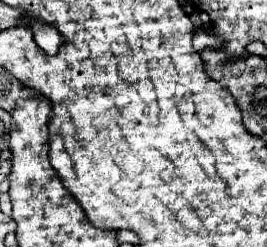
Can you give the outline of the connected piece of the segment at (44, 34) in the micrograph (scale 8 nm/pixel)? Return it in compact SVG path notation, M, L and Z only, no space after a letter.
M39 21L39 23L31 23L31 27L33 27L33 31L35 31L33 35L35 35L37 45L39 45L45 53L55 55L57 49L59 49L59 45L63 43L63 37L61 37L53 27L49 27L49 25L43 23L43 21Z

